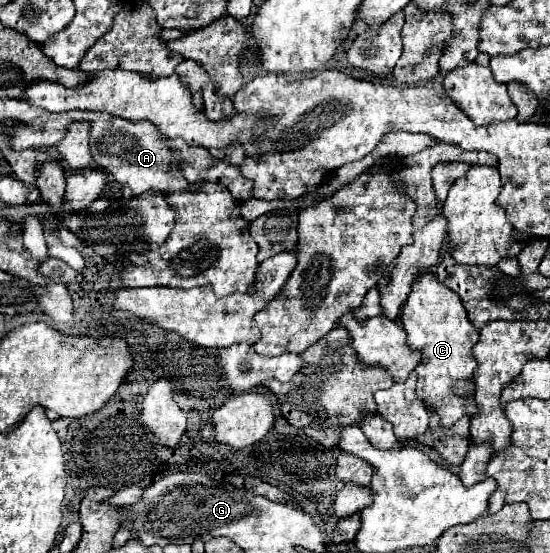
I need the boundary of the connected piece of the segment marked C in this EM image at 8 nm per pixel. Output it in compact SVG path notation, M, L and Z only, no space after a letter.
M420 271L402 307L400 319L408 333L408 345L412 349L422 349L422 359L416 367L418 397L422 397L430 409L438 411L440 423L444 427L452 427L462 415L476 415L478 409L474 405L474 399L462 399L460 395L452 393L454 381L472 379L472 373L476 369L472 347L478 341L478 331L468 321L460 297L444 287L444 283L440 283L436 275L432 275L432 271Z

